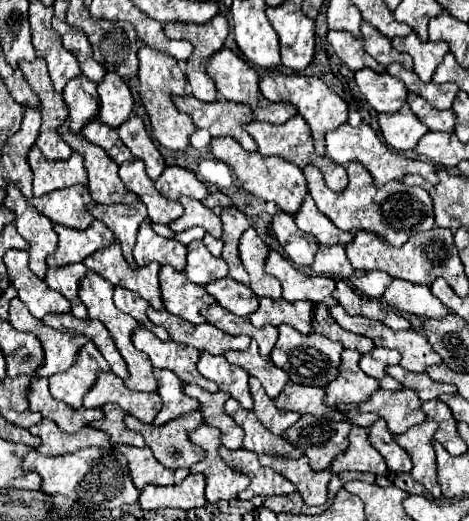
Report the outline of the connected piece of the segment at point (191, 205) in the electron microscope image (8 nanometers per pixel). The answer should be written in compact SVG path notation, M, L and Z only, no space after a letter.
M180 198L178 200L182 206L184 206L184 214L174 220L172 224L168 224L174 232L182 232L182 230L188 230L192 226L202 226L206 228L214 238L220 238L222 236L222 224L220 224L220 216L206 208L202 202L198 200L192 200L192 198Z

